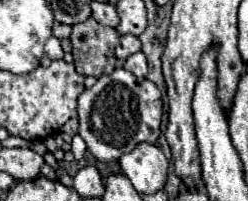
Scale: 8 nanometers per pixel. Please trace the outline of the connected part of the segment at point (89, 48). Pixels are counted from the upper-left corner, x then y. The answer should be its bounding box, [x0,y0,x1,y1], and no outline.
[71,17,119,77]

